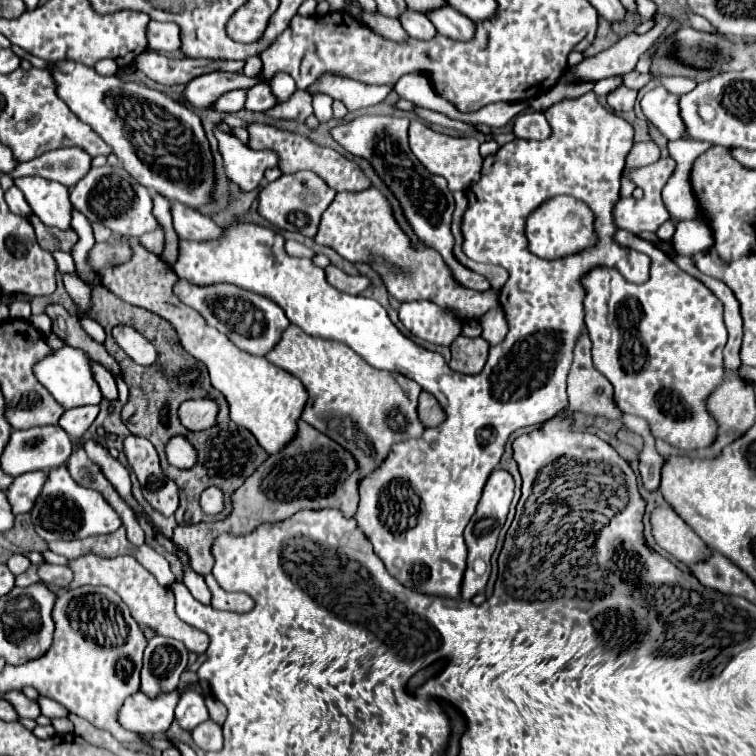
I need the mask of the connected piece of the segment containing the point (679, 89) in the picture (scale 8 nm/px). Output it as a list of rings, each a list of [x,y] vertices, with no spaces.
[[[662,77],[660,81],[674,95],[684,95],[696,87],[696,81],[690,77]]]

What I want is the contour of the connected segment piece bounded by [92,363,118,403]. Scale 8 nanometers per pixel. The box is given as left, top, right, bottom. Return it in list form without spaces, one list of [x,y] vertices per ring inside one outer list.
[[[92,363],[92,371],[94,371],[94,379],[100,385],[100,391],[102,391],[104,399],[108,399],[110,403],[118,401],[118,387],[116,387],[116,381],[114,381],[112,373],[106,371],[100,363]]]

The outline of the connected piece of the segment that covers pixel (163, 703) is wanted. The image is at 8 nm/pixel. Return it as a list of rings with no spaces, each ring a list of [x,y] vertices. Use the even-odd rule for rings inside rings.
[[[180,689],[168,691],[166,695],[158,695],[154,699],[136,691],[124,701],[118,719],[122,727],[140,735],[166,733],[174,721],[174,707],[178,699],[180,699]]]

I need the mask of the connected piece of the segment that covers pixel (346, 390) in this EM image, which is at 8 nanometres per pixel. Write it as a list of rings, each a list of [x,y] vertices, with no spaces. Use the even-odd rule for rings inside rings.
[[[290,325],[266,359],[304,383],[310,399],[302,419],[324,435],[330,435],[330,439],[346,447],[346,451],[358,459],[360,481],[364,481],[374,469],[378,469],[378,465],[386,461],[386,455],[394,443],[420,437],[426,431],[416,413],[418,395],[422,391],[418,383],[400,373],[374,369],[344,343],[316,339],[306,335],[300,327]],[[348,419],[356,423],[358,431],[366,437],[354,437],[354,431],[348,431]]]

